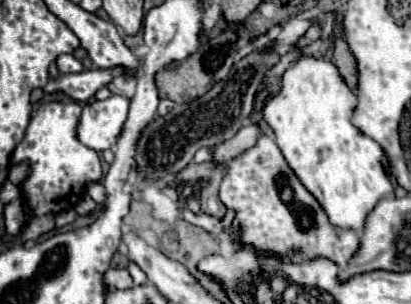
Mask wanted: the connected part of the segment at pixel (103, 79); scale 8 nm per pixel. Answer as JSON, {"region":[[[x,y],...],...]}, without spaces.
{"region":[[[92,69],[92,71],[82,71],[76,75],[60,75],[56,79],[50,79],[48,85],[44,87],[46,93],[62,93],[74,101],[88,101],[92,95],[110,83],[114,77],[120,75],[120,69]]]}

